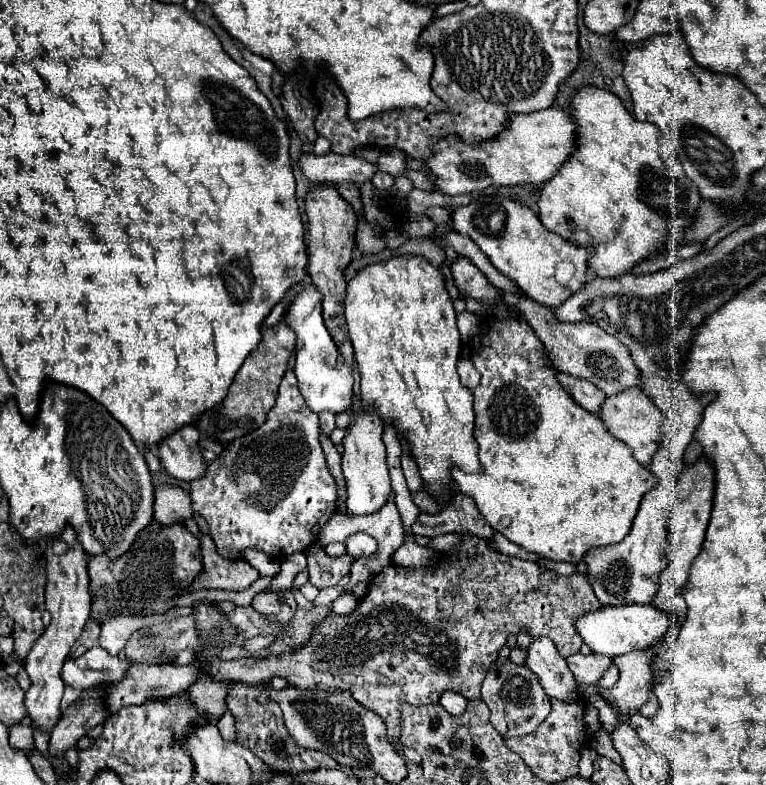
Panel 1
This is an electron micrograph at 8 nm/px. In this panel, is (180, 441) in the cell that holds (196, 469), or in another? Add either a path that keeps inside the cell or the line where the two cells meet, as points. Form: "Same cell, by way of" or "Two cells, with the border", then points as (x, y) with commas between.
Same cell, by way of (189, 464)

